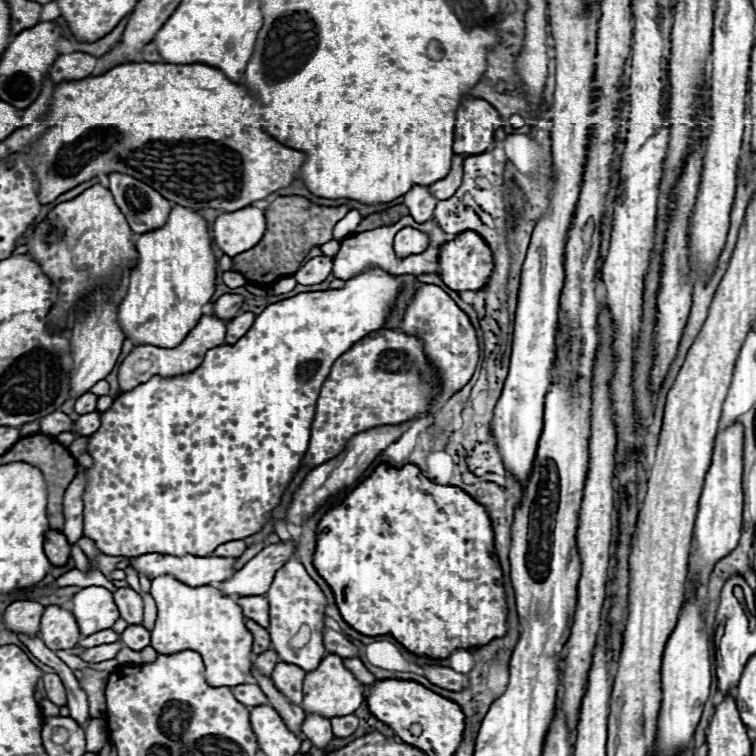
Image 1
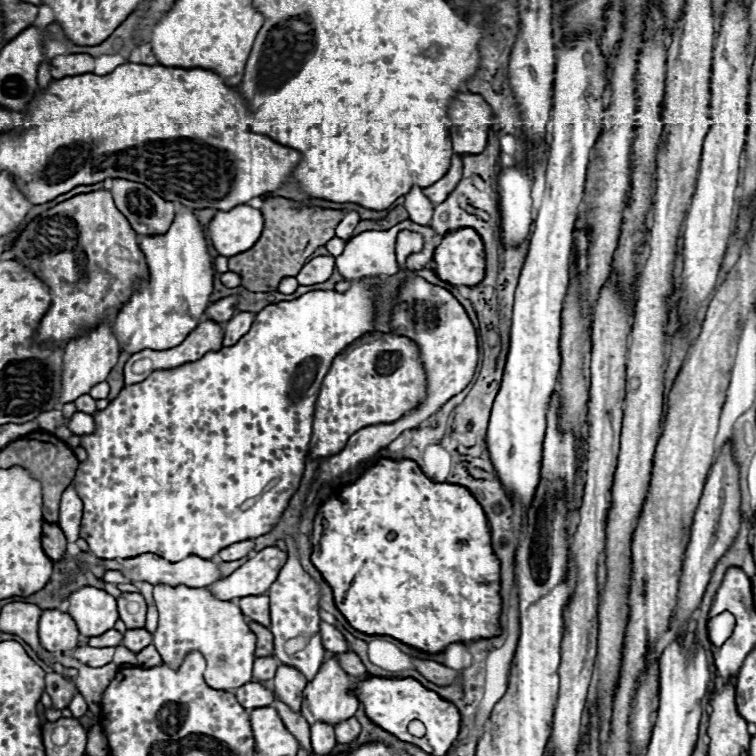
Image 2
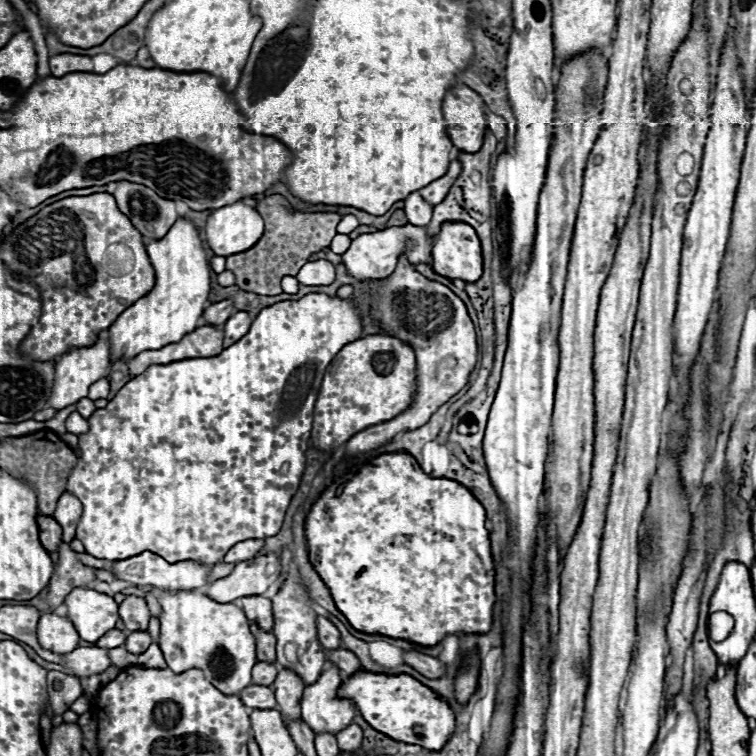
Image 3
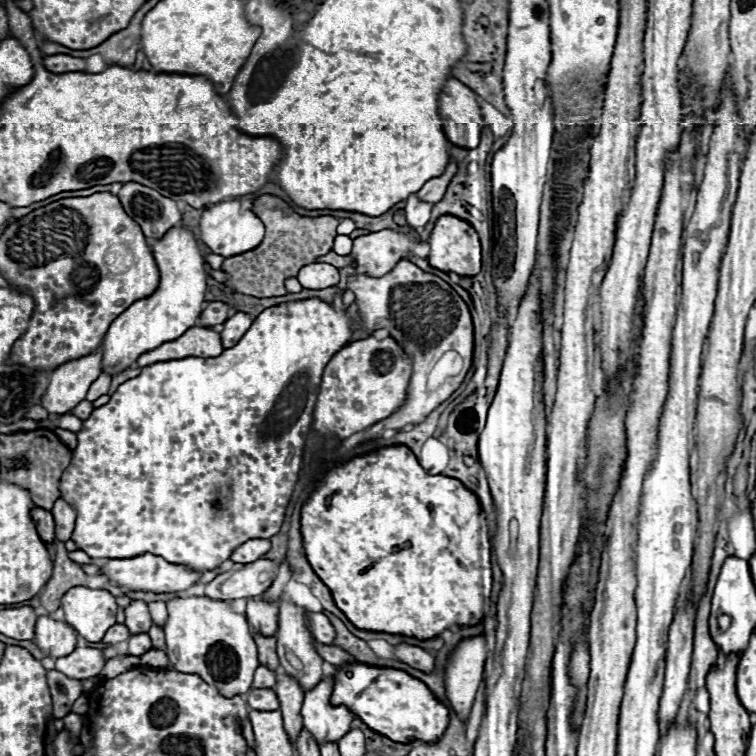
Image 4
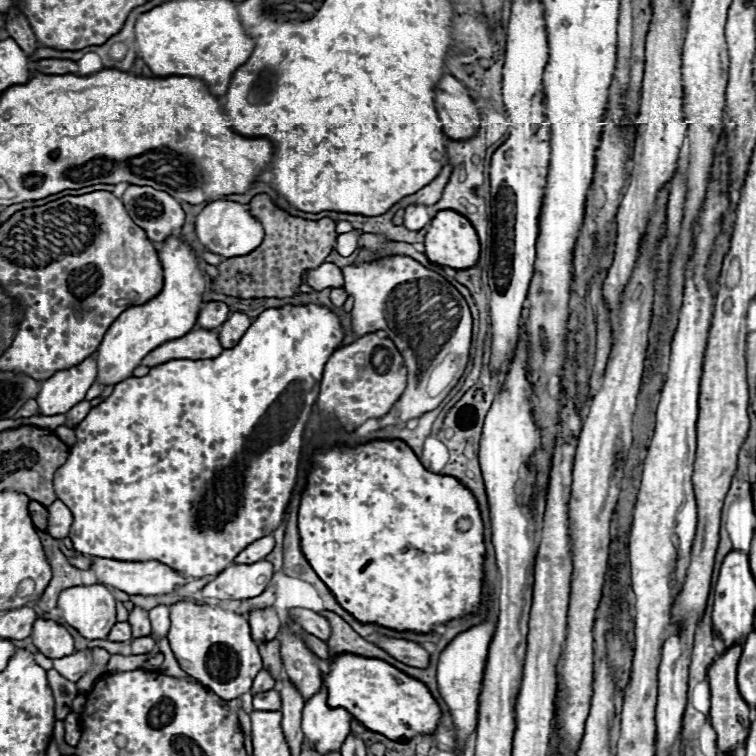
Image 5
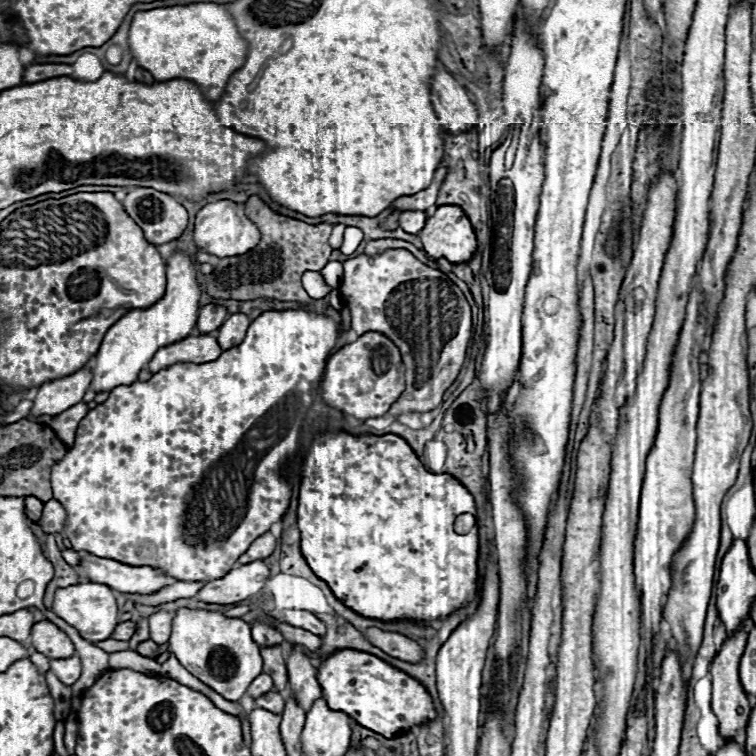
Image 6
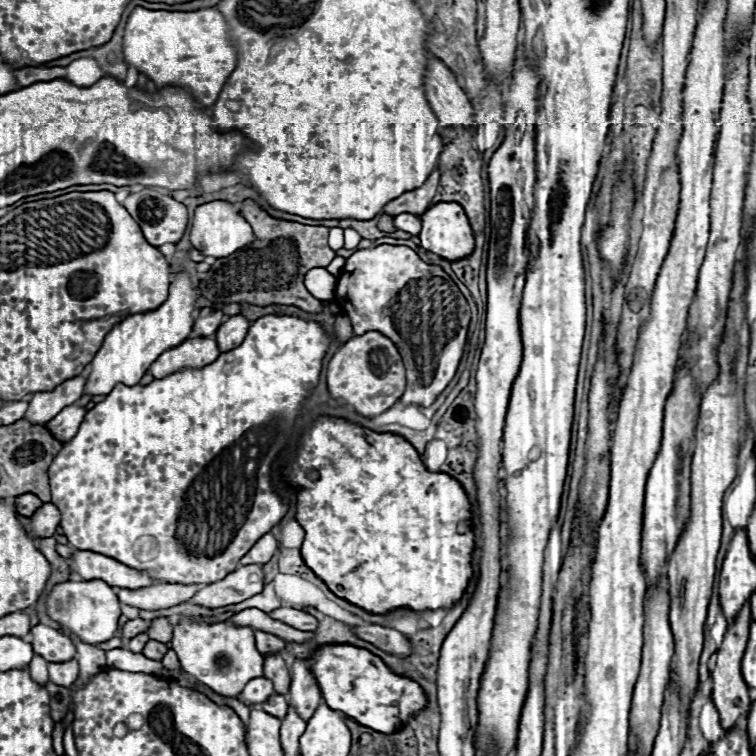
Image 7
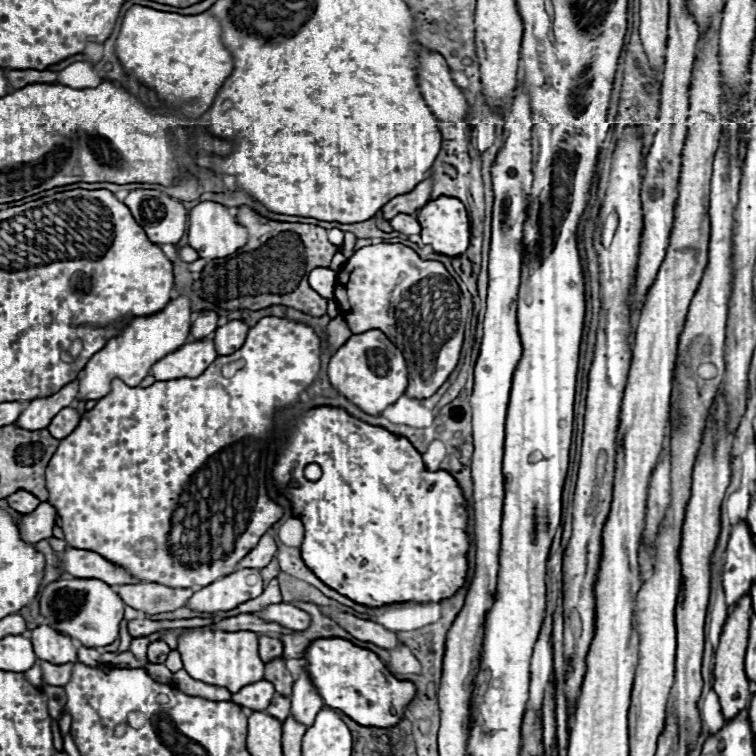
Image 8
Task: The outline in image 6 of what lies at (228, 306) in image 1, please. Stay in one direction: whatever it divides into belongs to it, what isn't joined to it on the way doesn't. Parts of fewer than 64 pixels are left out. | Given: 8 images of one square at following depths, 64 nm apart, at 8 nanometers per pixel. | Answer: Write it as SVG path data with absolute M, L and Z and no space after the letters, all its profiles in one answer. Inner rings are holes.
M208 304L200 310L198 314L198 324L196 324L196 330L200 334L210 334L214 330L218 330L222 326L222 322L226 320L226 308L224 306L214 306L214 304Z

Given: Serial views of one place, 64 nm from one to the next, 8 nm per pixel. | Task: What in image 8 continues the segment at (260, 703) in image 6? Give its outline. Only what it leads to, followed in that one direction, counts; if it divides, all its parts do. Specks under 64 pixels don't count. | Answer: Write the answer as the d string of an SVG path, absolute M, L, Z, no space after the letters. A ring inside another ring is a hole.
M276 696L274 702L266 708L266 712L274 718L278 718L280 722L284 722L290 716L290 700L286 696Z

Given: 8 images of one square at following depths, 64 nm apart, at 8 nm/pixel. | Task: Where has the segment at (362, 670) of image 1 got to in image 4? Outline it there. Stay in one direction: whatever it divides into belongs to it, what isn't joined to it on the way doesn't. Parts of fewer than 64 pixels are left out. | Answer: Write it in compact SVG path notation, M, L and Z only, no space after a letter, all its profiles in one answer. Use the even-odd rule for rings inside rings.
M314 640L314 648L316 648L316 652L318 652L326 662L330 662L330 664L334 664L334 666L342 666L342 664L346 664L346 662L354 662L354 658L352 658L348 652L340 650L340 648L336 648L336 646L326 646L326 644L320 644L320 642Z

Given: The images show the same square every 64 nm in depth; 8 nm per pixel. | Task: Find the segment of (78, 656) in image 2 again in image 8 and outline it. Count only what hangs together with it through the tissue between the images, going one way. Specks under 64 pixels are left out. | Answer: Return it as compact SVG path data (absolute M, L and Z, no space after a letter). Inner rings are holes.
M40 662L40 670L42 670L42 678L48 686L64 686L70 680L70 670L74 664L70 666L54 666L50 662Z

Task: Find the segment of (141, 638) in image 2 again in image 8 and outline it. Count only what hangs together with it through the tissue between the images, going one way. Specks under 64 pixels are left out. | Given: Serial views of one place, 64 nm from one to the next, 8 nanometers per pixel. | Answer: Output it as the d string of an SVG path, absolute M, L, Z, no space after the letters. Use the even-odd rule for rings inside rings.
M160 640L152 642L148 646L148 662L152 662L152 664L164 664L168 654L170 654L170 648L164 642L160 642Z

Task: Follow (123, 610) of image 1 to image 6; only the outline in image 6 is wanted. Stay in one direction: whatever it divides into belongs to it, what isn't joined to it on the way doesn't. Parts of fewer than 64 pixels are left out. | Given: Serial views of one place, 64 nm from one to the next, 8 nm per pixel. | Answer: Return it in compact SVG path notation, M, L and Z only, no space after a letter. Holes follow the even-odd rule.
M134 618L138 622L138 630L134 634L134 638L130 638L130 650L136 650L140 642L144 642L148 638L148 620L146 618Z

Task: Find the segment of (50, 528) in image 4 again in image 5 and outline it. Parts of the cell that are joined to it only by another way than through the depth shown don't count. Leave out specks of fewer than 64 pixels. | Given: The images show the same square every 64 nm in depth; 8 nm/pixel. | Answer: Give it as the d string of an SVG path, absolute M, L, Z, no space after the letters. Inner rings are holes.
M30 500L28 510L30 510L30 518L32 518L34 526L40 528L40 530L44 530L44 528L46 528L46 522L48 522L48 512L46 512L46 508L44 508L40 502Z

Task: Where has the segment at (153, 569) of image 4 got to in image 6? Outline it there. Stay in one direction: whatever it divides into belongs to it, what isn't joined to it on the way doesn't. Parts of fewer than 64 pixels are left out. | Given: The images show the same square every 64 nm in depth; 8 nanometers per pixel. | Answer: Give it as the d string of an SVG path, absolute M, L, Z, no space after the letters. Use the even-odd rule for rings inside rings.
M84 554L80 558L80 568L92 582L128 594L150 594L176 582L174 578L166 578L160 570L150 570L150 566L126 566L112 558L98 558L94 554Z

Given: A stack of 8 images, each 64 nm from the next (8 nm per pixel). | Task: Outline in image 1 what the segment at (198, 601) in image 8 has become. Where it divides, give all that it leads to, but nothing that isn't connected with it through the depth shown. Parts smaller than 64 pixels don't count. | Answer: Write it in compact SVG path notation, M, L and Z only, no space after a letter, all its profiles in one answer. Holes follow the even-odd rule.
M280 542L270 544L260 550L252 560L248 560L238 572L234 572L228 580L220 584L220 592L224 596L262 596L270 588L274 574L282 568L292 556L292 544Z

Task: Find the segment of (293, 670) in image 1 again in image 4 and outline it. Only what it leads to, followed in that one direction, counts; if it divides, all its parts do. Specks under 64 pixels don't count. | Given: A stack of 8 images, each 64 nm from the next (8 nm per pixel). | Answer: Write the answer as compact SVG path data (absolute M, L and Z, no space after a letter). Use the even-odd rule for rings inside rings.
M280 674L274 686L278 700L280 700L280 710L284 714L284 728L286 734L290 736L292 746L296 748L296 740L300 736L302 730L302 716L300 716L300 708L304 702L304 690L298 686L298 682L294 682L294 678L290 678L288 674Z

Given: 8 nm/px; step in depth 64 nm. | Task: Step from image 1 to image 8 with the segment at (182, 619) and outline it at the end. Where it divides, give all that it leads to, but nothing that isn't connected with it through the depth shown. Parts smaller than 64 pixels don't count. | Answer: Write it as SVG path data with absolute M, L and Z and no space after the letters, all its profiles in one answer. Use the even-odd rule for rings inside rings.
M186 630L178 640L178 652L182 656L184 670L194 680L224 686L232 694L264 678L264 662L258 656L258 634L252 630L238 630L238 632Z

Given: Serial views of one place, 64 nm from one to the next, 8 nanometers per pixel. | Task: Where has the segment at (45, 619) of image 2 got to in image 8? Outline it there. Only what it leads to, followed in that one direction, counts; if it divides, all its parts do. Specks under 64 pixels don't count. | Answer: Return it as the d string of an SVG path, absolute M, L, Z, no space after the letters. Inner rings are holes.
M38 626L32 630L32 644L38 660L46 660L50 664L70 664L76 662L76 648L72 638L50 630L50 626Z

